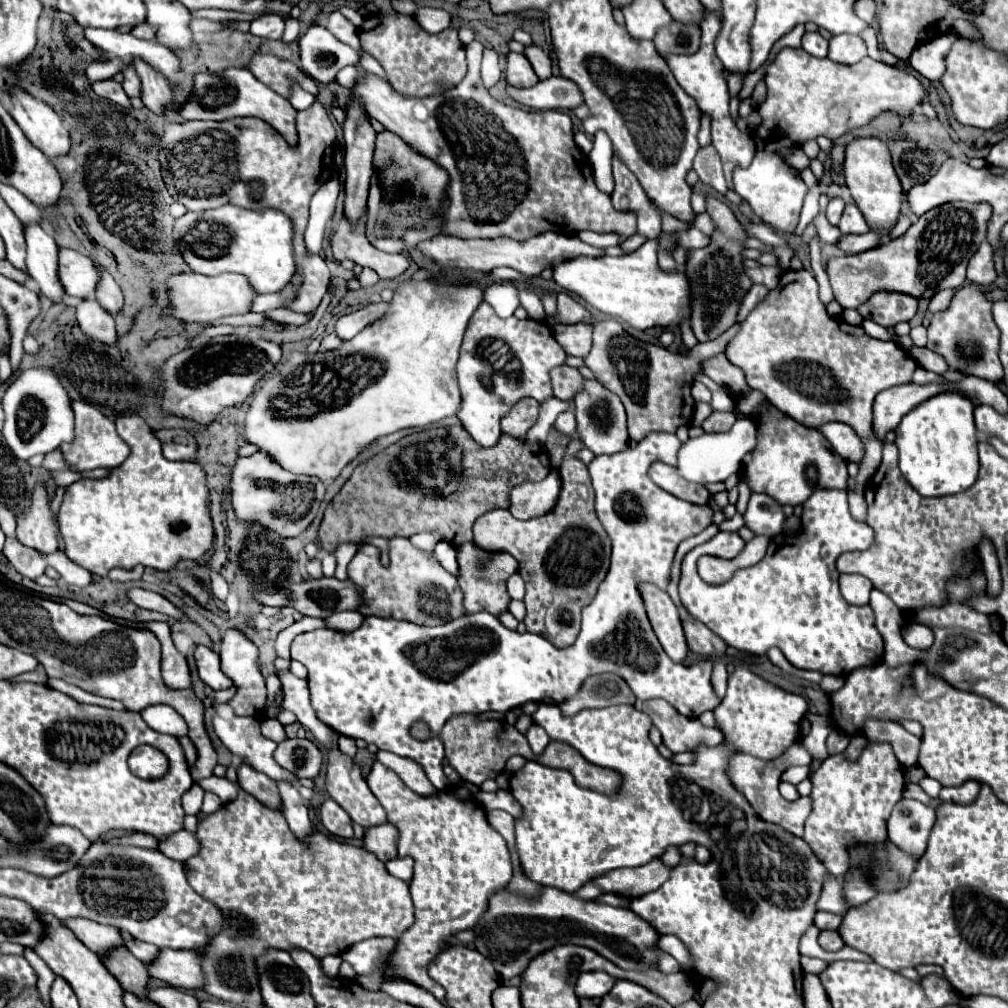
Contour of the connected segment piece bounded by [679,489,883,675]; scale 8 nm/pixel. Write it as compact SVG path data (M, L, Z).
M821 489L815 491L807 503L803 505L803 531L795 535L785 535L785 541L781 537L771 539L771 545L767 549L767 555L749 569L737 569L733 577L727 583L721 585L709 585L705 583L697 573L697 559L701 555L713 555L721 559L733 559L745 545L745 541L737 533L717 533L711 541L695 547L689 555L683 559L683 571L679 579L679 597L685 609L699 619L701 623L707 623L707 627L719 635L725 643L733 645L739 651L753 653L753 655L765 655L767 649L779 647L789 663L793 663L799 669L809 671L821 671L823 675L849 675L857 667L877 665L883 657L883 637L875 627L875 615L871 607L851 607L841 591L839 591L839 571L835 567L835 561L845 551L865 549L869 543L873 543L873 531L869 525L855 521L849 513L847 493L837 489Z

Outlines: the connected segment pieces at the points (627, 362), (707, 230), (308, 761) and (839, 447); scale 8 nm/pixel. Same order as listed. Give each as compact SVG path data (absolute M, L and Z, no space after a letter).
M603 319L593 327L593 347L583 359L599 383L617 393L627 409L629 439L641 441L651 431L675 433L677 427L689 425L693 419L695 401L691 397L691 383L697 373L703 373L703 363L725 349L729 335L735 335L739 325L713 341L697 343L689 355L675 355L659 345L631 337L615 319Z
M701 213L701 215L695 215L695 223L693 223L697 229L701 229L705 235L713 235L717 225L713 223L713 219L709 217L709 213Z
M285 739L277 745L273 757L295 777L307 779L317 777L323 763L321 751L309 739Z
M825 423L817 431L831 443L831 447L835 449L837 455L841 455L845 461L859 463L859 459L863 455L861 439L857 439L857 435L853 435L849 425L843 425L843 423Z

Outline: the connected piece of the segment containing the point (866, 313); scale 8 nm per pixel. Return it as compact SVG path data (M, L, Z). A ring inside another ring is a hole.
M897 293L871 295L867 303L857 307L863 319L871 319L883 327L893 327L901 321L909 321L917 311L917 299Z

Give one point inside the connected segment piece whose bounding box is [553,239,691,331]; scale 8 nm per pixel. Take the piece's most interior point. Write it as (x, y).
(633, 288)

